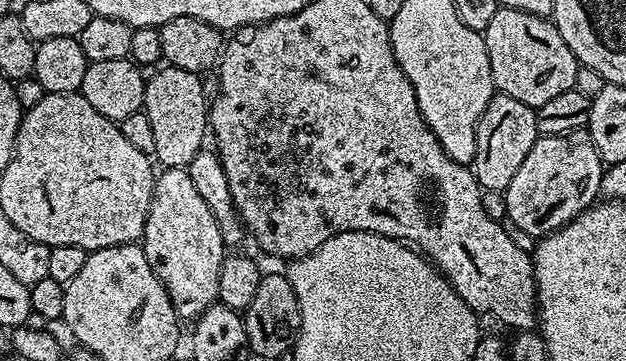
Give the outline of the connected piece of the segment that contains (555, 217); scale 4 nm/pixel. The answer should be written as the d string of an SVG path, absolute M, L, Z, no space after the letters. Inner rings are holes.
M576 129L570 133L538 136L537 142L527 151L527 159L523 159L519 171L511 178L511 183L503 191L505 198L505 216L508 224L516 231L527 231L535 239L554 233L589 208L598 200L601 191L601 174L603 162L599 151L595 151L595 143L585 129Z

